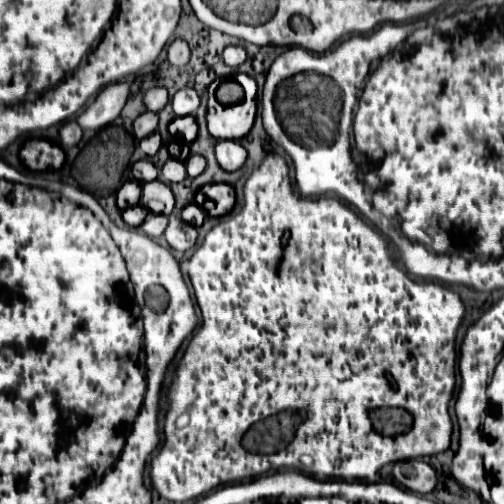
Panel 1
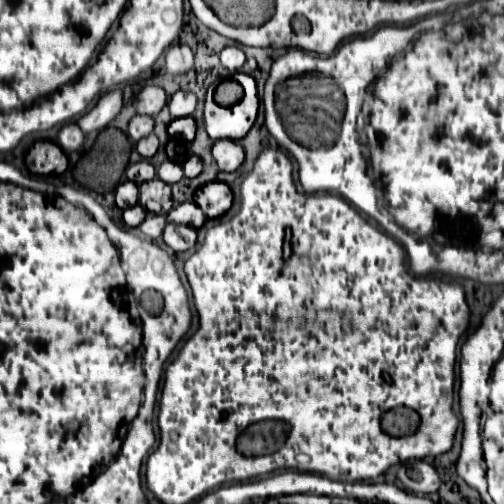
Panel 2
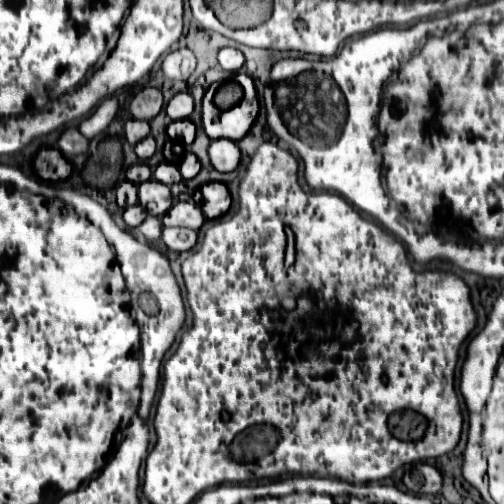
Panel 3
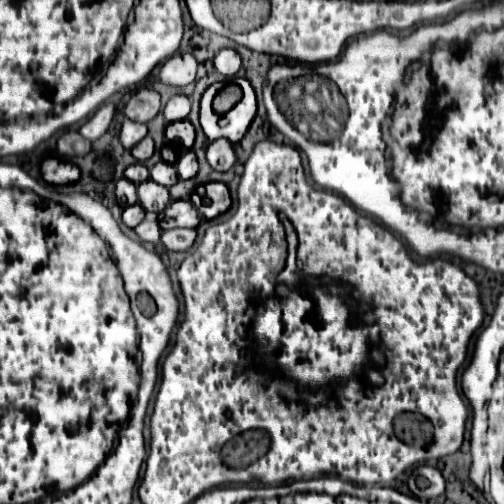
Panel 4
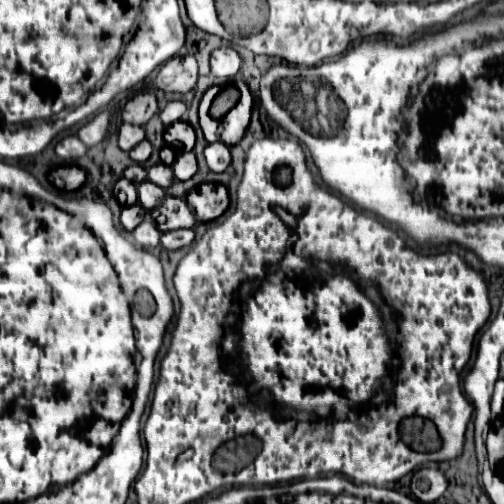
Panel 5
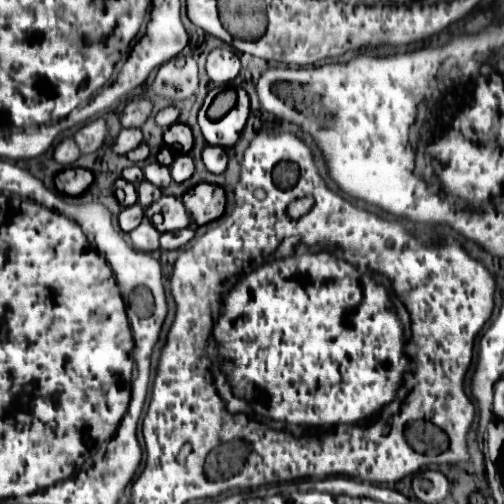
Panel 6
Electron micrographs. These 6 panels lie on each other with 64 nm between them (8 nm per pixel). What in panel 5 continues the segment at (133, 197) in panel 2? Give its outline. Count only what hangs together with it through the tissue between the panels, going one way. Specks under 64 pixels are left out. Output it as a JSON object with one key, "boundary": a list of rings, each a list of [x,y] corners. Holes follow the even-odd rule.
{"boundary":[[[120,178],[114,186],[114,196],[116,200],[120,202],[120,206],[132,206],[138,202],[138,192],[136,192],[136,186],[126,180],[126,178]]]}

